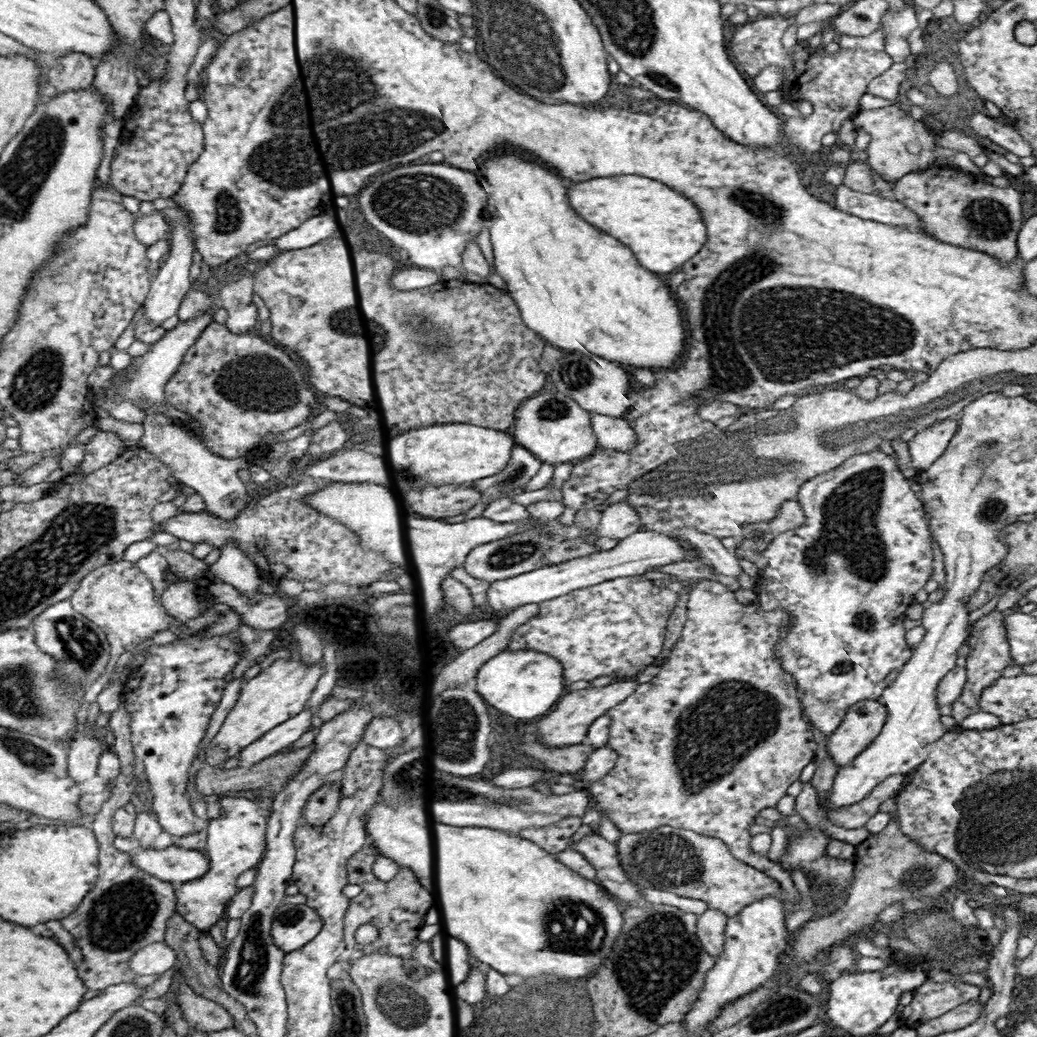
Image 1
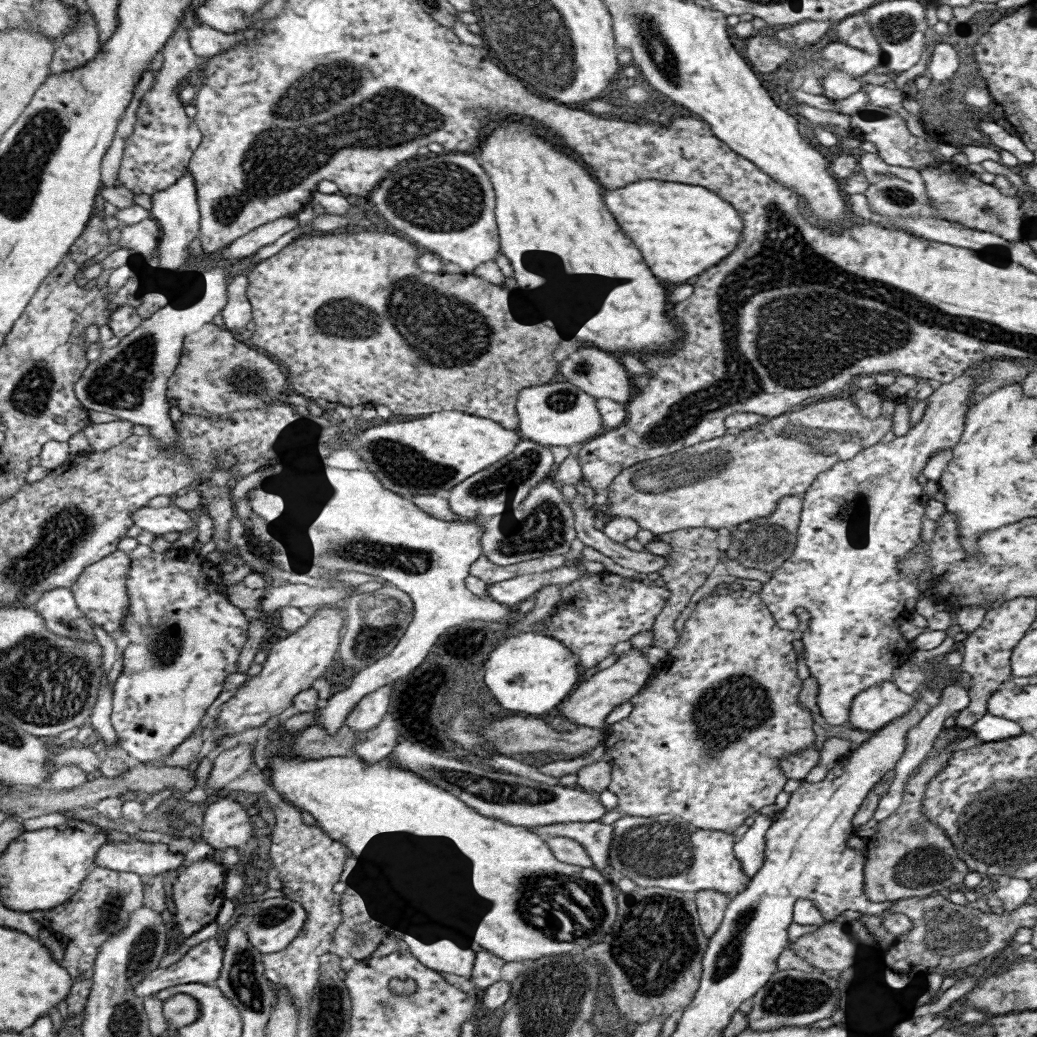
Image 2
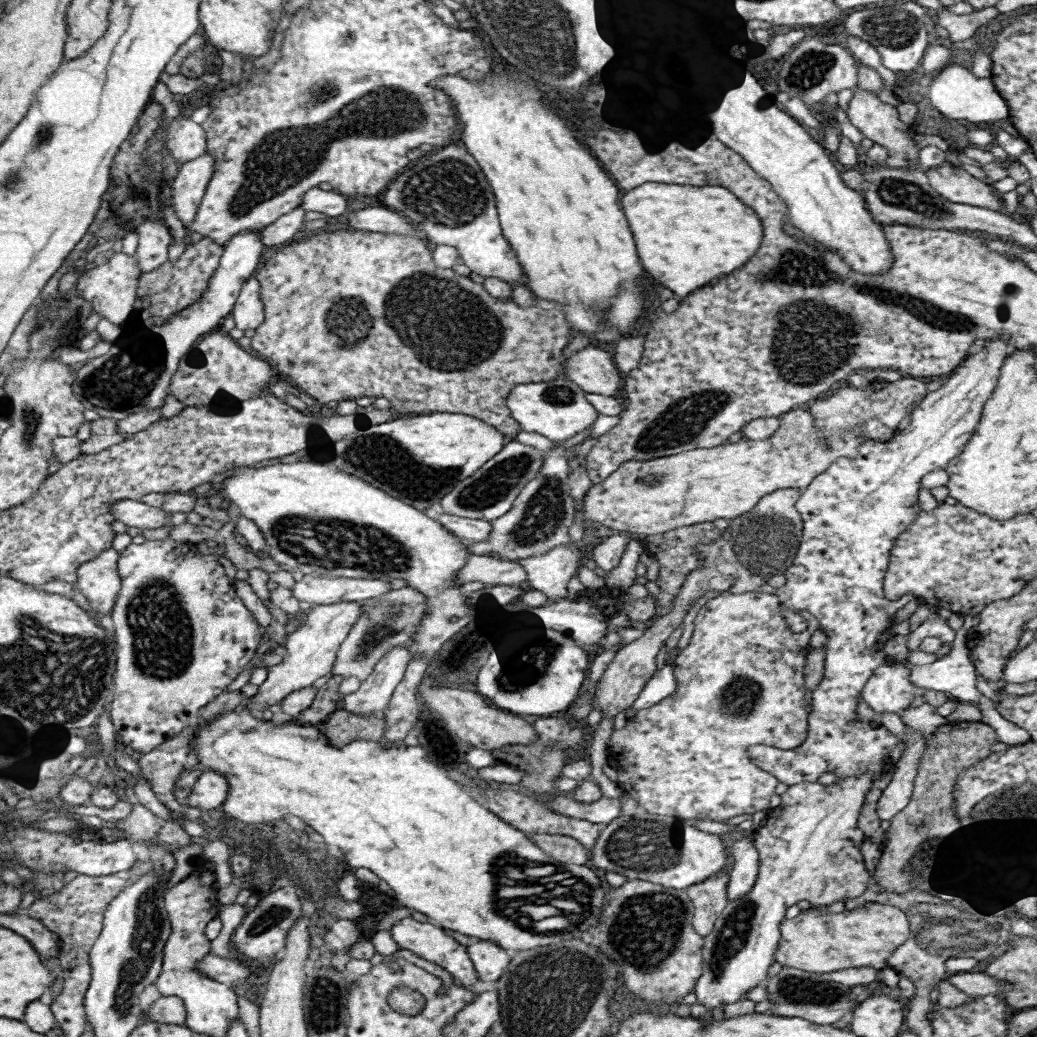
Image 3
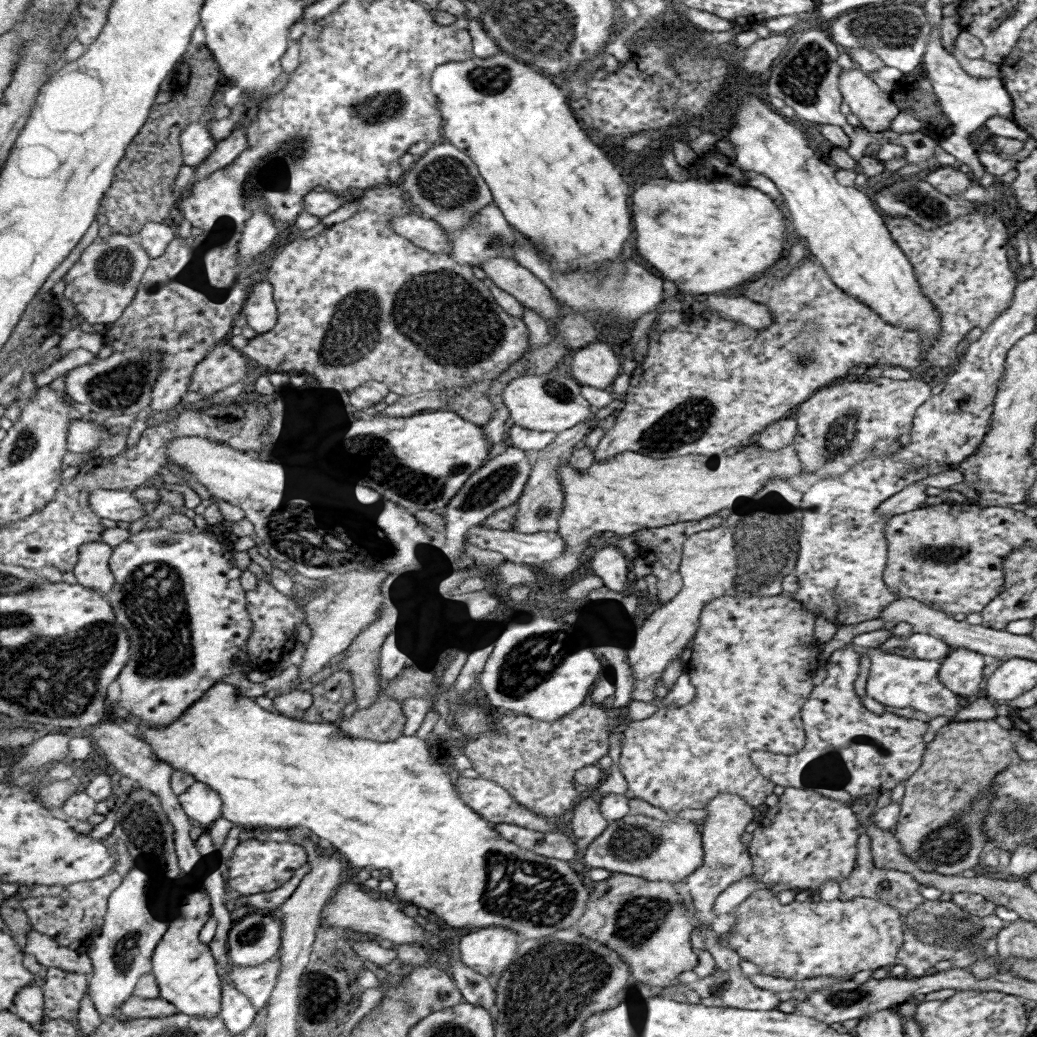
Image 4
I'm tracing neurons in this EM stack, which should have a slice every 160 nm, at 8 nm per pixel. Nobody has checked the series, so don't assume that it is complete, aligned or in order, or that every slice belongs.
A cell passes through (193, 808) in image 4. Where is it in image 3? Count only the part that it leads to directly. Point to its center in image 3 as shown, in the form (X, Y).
(211, 791)

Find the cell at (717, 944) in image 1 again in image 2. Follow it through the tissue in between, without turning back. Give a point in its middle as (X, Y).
(710, 905)

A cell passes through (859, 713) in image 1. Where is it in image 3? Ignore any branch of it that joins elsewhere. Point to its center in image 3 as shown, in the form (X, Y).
(889, 690)

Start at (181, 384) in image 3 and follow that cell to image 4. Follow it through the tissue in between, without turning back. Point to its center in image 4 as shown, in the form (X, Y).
(226, 365)

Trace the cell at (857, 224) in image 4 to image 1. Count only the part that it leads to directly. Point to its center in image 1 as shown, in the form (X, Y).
(667, 34)

